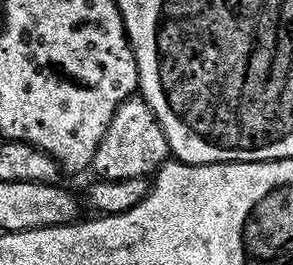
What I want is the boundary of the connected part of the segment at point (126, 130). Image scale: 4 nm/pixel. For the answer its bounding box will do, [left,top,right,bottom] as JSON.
[96,99,170,181]

